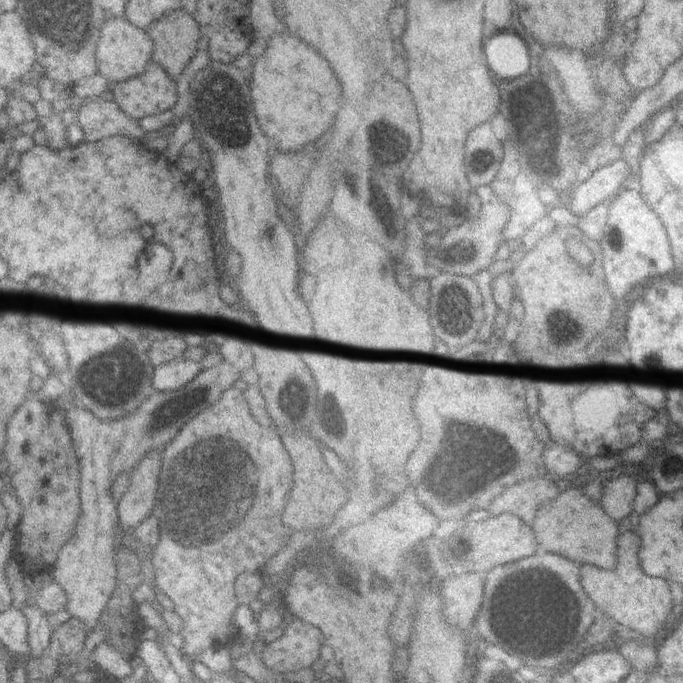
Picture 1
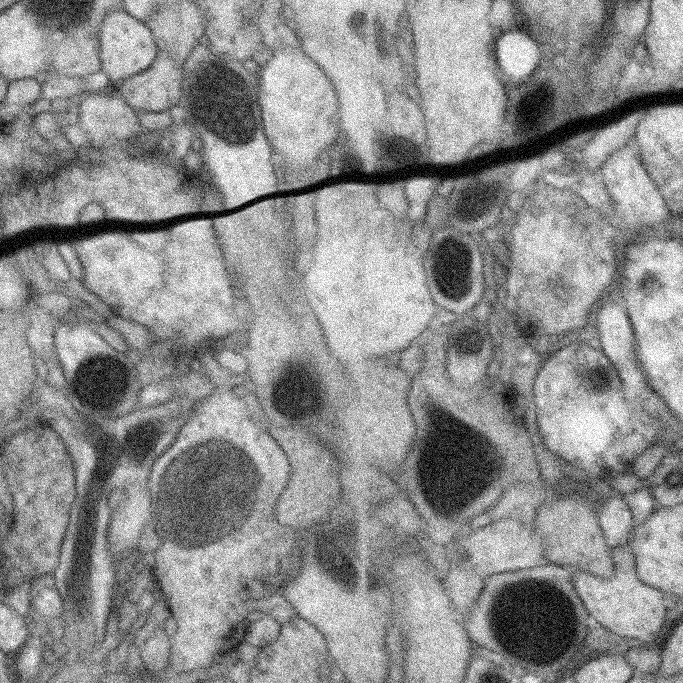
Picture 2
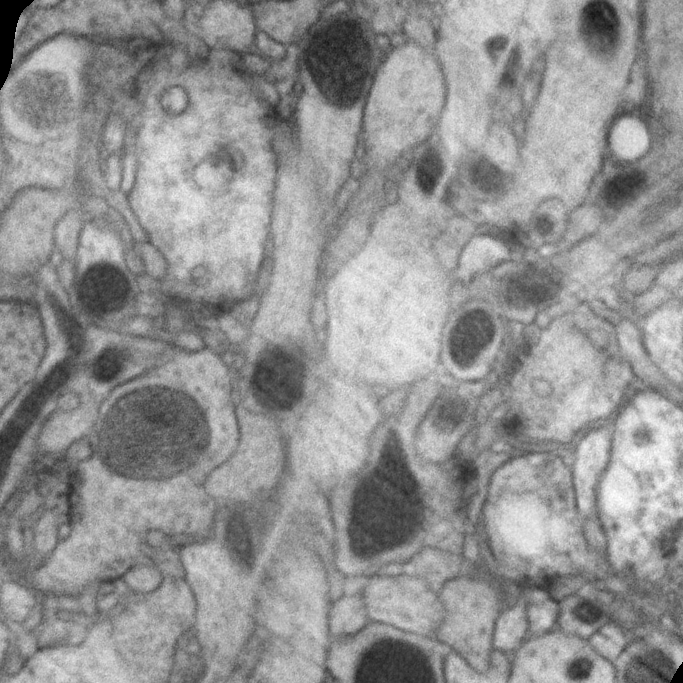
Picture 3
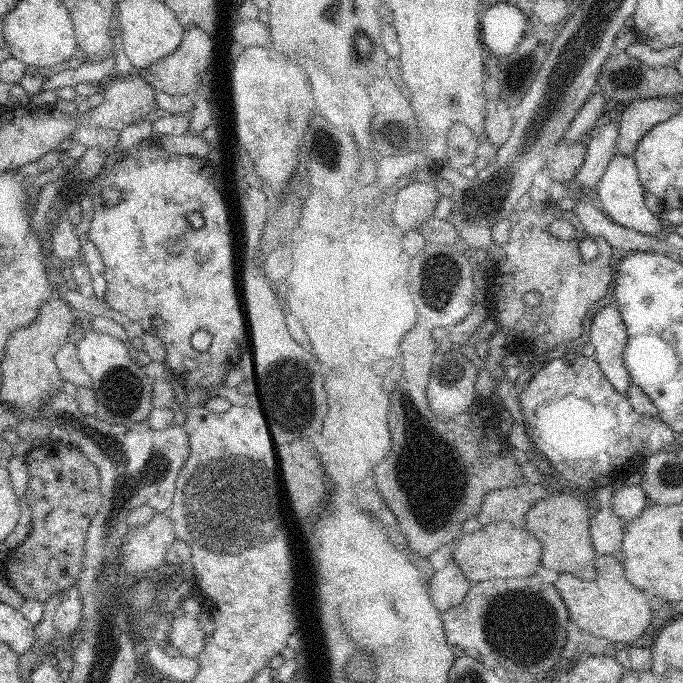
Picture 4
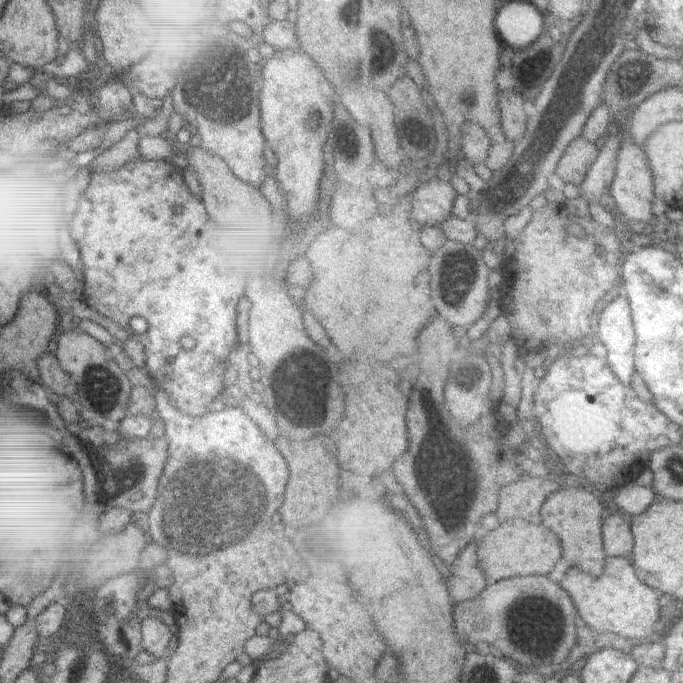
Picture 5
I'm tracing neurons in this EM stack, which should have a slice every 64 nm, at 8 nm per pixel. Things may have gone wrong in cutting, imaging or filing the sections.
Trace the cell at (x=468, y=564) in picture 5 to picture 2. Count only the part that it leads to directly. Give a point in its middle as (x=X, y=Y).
(x=465, y=589)

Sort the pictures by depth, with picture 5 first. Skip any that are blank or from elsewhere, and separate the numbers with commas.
5, 4, 3, 2, 1

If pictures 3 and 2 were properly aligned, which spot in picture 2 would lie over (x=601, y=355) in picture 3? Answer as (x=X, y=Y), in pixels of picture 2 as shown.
(x=577, y=224)

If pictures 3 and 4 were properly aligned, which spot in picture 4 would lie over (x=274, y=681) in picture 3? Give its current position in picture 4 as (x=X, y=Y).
(x=406, y=679)

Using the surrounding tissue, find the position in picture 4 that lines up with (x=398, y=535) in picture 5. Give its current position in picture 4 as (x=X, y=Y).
(x=375, y=537)

